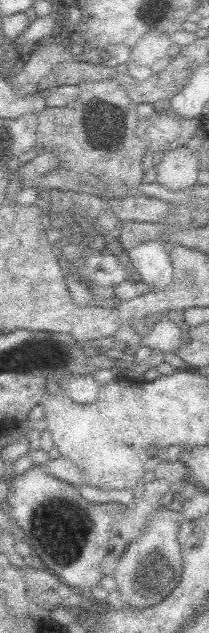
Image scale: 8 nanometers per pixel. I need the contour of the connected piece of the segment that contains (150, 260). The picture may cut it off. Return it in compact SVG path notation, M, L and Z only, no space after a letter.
M161 238L143 242L129 250L131 263L137 270L141 282L150 286L149 291L165 290L173 280L173 265L170 260L168 243Z

